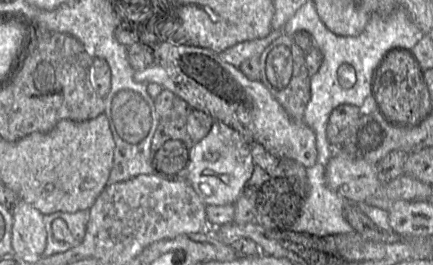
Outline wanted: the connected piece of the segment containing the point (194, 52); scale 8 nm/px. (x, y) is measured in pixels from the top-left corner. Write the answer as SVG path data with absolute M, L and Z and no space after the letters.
M165 40L154 51L154 63L143 71L135 72L135 81L143 84L156 83L186 101L193 109L209 114L237 130L245 140L261 144L277 158L293 159L306 168L312 167L318 156L315 132L303 121L292 119L260 80L249 79L240 68L224 61L220 53L187 40Z

